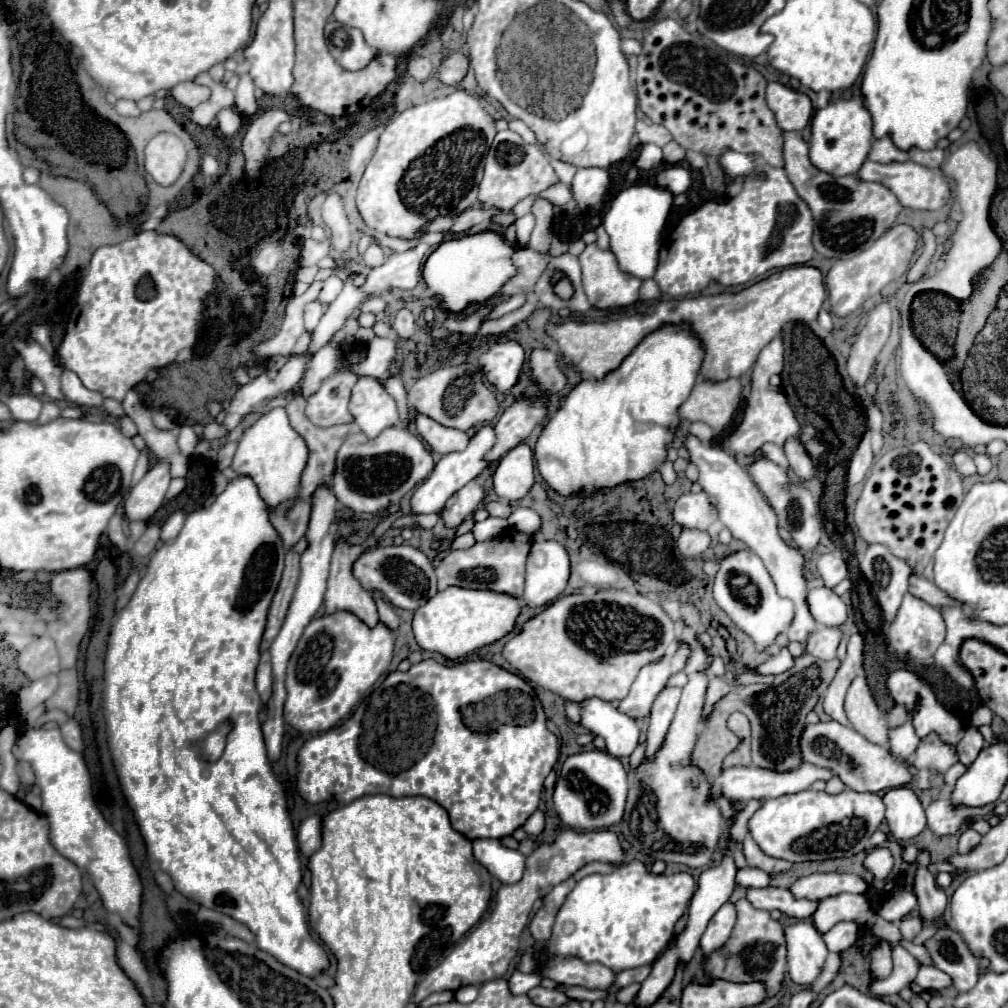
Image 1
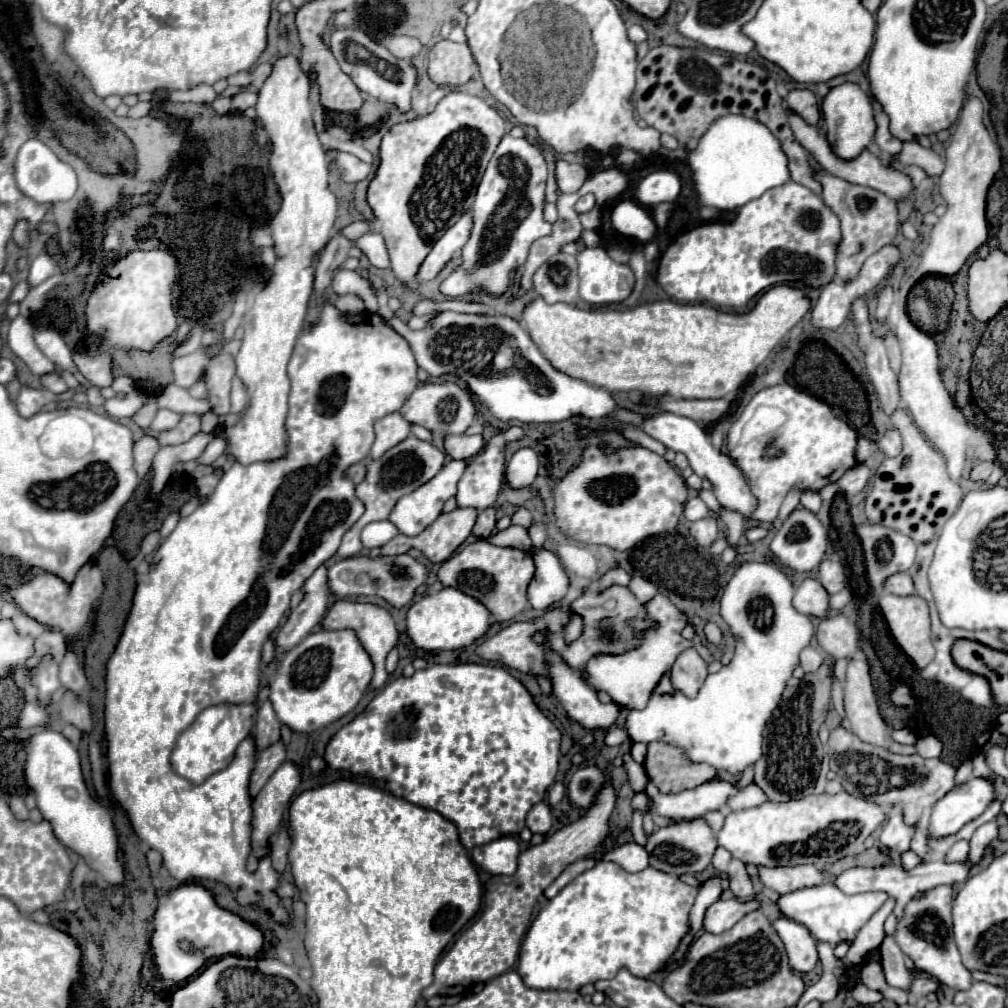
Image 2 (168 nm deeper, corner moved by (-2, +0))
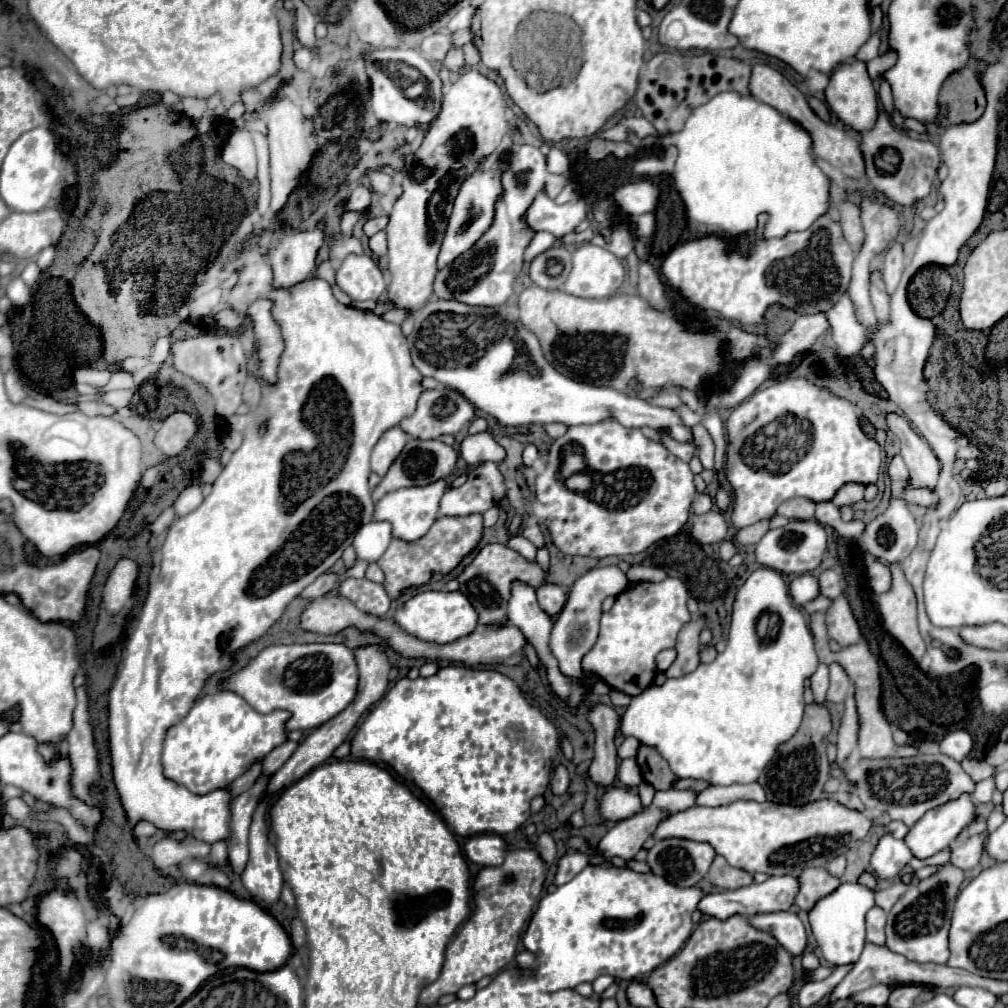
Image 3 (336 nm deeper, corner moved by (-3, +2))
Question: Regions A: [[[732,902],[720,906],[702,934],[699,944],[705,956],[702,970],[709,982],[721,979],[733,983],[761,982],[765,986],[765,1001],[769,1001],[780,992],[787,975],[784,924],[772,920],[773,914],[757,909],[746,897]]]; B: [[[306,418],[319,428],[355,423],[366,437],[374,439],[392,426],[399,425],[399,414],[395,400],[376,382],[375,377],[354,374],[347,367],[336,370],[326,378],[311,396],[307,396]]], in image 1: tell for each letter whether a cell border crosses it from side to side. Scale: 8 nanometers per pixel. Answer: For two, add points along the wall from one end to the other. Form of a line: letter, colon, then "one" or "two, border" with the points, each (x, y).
A: two, border (735, 904), (736, 918), (728, 938), (720, 947), (704, 955)
B: two, border (361, 376), (351, 388), (348, 400), (348, 408), (355, 422)

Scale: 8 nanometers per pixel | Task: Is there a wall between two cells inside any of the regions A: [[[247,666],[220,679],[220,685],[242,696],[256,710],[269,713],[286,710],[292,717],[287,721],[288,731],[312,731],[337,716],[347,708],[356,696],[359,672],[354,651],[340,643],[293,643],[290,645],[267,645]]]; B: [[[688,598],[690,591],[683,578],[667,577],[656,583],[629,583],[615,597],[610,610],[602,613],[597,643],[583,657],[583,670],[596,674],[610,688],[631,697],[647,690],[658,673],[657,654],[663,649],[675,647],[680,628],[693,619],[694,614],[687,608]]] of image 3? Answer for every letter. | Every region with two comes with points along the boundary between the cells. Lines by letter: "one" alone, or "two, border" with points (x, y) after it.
A: one
B: one

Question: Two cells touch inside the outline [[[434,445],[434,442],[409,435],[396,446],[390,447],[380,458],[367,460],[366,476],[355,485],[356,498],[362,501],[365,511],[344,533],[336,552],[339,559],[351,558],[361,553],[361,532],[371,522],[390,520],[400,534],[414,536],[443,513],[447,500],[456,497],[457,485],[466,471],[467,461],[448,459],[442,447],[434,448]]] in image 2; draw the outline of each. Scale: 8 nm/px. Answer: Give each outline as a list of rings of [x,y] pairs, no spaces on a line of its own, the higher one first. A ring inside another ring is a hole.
[[[409,435],[396,446],[390,447],[390,450],[385,452],[380,458],[369,458],[367,460],[366,476],[362,479],[362,482],[355,485],[356,498],[362,501],[365,511],[359,520],[344,533],[340,547],[338,547],[336,552],[339,559],[359,555],[361,550],[363,550],[362,529],[371,524],[371,522],[389,520],[390,514],[393,513],[398,500],[402,496],[407,496],[410,492],[420,488],[422,484],[429,482],[443,468],[448,457],[442,447],[434,448],[434,445],[434,442],[419,440],[414,435]]]
[[[448,459],[434,478],[426,482],[426,484],[422,484],[414,492],[410,492],[407,496],[402,496],[389,517],[390,522],[398,528],[399,533],[414,536],[420,534],[427,526],[430,526],[440,516],[440,513],[443,513],[447,500],[453,496],[456,497],[457,485],[460,477],[466,471],[466,467],[467,461]]]

